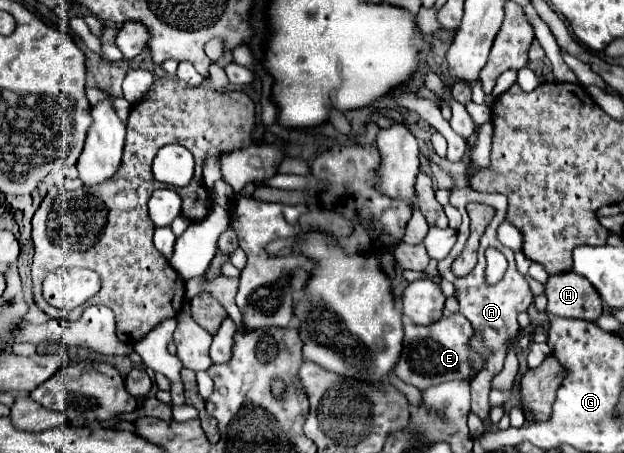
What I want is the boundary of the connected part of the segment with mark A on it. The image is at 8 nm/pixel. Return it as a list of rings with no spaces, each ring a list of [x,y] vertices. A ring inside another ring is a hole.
[[[464,187],[464,189],[452,189],[452,197],[450,197],[450,203],[460,211],[462,214],[462,223],[457,230],[457,241],[454,247],[451,249],[450,255],[446,259],[442,259],[438,263],[438,271],[440,271],[440,277],[448,279],[454,283],[456,287],[456,299],[460,303],[460,313],[472,323],[472,327],[476,329],[474,331],[474,347],[482,347],[482,351],[486,351],[486,367],[472,379],[470,383],[470,395],[472,395],[472,413],[476,413],[480,419],[486,419],[488,413],[490,413],[490,405],[488,405],[488,393],[490,393],[490,381],[496,373],[502,371],[504,367],[504,357],[508,353],[508,343],[514,343],[518,333],[520,333],[520,325],[516,321],[516,315],[520,311],[526,311],[528,305],[532,303],[534,295],[530,291],[530,285],[526,283],[526,279],[516,271],[516,263],[514,263],[514,253],[504,247],[498,239],[496,239],[496,227],[506,219],[506,197],[504,195],[498,195],[498,193],[478,193],[470,187]],[[468,203],[484,203],[484,205],[490,205],[494,207],[494,219],[492,223],[486,227],[486,233],[480,241],[480,249],[478,249],[478,263],[476,267],[466,275],[466,277],[456,277],[452,273],[452,263],[457,256],[462,252],[463,247],[469,237],[469,216],[467,214],[466,206]],[[486,247],[496,247],[500,249],[504,255],[508,255],[508,271],[504,275],[504,279],[498,283],[498,285],[486,285],[484,283],[484,267],[486,267],[486,261],[484,261],[484,251]]]

